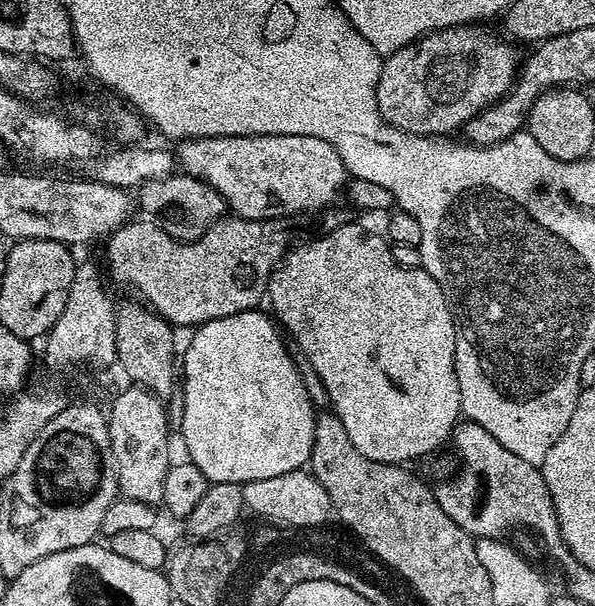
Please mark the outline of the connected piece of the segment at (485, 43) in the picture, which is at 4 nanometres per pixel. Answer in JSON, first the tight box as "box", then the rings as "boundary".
{"box":[373,23,521,137],"boundary":[[[472,23],[433,29],[412,45],[386,54],[382,58],[383,66],[380,69],[378,66],[373,81],[380,115],[393,127],[406,133],[415,133],[419,137],[442,137],[454,134],[451,133],[454,129],[462,130],[469,119],[504,97],[515,84],[521,68],[521,53],[519,57],[515,50],[518,48],[510,40],[504,39],[498,32],[490,33],[486,27],[483,23]]]}

